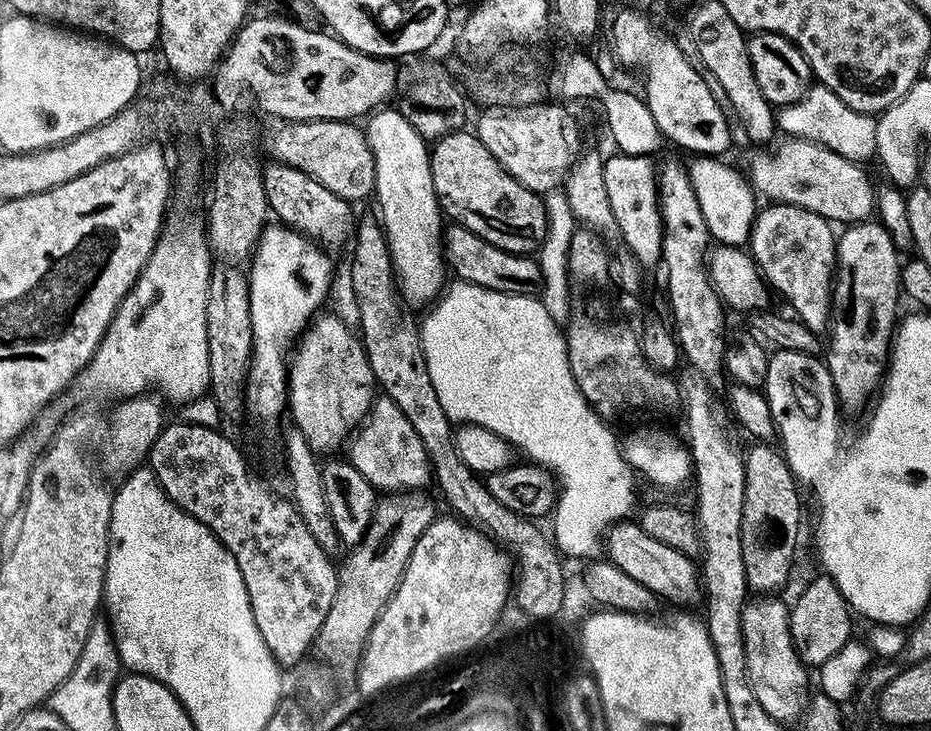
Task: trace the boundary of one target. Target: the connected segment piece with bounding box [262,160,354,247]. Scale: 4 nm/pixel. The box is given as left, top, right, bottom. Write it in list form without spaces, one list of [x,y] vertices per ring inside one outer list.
[[[275,160],[269,163],[262,168],[263,184],[269,209],[281,223],[303,232],[309,239],[327,247],[342,243],[347,236],[349,239],[354,228],[351,203],[336,196],[310,175],[294,167]]]

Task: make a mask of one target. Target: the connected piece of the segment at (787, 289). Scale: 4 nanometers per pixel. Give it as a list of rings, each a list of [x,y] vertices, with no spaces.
[[[775,202],[767,206],[757,211],[752,224],[750,253],[767,283],[788,299],[795,318],[816,333],[827,333],[832,314],[837,233],[832,233],[834,228],[829,221],[810,210]]]

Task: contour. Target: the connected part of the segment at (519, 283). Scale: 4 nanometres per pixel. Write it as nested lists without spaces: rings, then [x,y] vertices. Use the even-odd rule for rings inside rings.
[[[452,226],[446,232],[446,260],[457,272],[459,279],[465,284],[477,284],[495,292],[513,294],[532,294],[541,287],[540,267],[531,255],[518,252],[507,252],[490,242],[486,242],[469,228]]]

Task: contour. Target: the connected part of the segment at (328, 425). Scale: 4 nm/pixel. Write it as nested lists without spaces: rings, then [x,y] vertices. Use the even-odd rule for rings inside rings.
[[[319,313],[304,330],[289,361],[288,412],[312,452],[334,451],[363,423],[376,399],[373,368],[361,337],[338,316]]]

